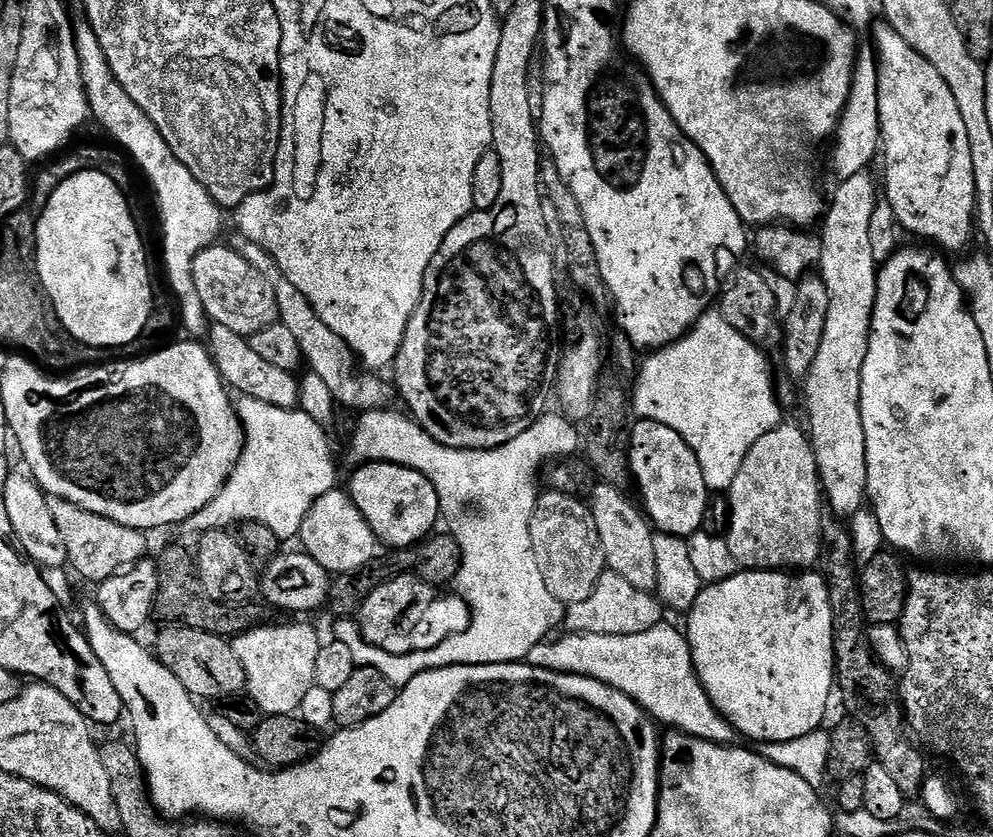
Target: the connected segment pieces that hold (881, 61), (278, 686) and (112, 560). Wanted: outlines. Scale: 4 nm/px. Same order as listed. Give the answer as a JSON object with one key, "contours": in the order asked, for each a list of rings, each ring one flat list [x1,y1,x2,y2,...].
{"contours":[[[880,22,875,25,875,32,876,40,874,39,874,47,876,50,876,65,878,66,878,118,880,119,882,160,884,156,884,180,882,176,883,195,890,202,890,206,894,210,897,224,900,225,901,229,907,235,909,232,910,235,917,236,920,239,917,241,927,242,929,245,937,244,937,246,932,246,935,246,944,254,949,254,948,252,960,252,971,242,972,232,974,236,976,191,974,190,974,165,970,158,970,138,966,134,966,125,962,123,962,113,958,110,958,102,954,99,954,94,951,92,950,86,946,86,946,81,942,78,942,74,938,74,938,70,934,70,934,66,930,66,930,62,926,62,926,58,922,58,922,54,918,54,918,50,914,50,914,46,910,46,910,42,906,42,906,38,902,38,902,34,898,34,898,30,894,30,886,22]],[[271,622,254,627,231,641,234,654,238,656,238,662,242,664,242,670,248,679,247,695,260,707,265,716,291,716,299,709,306,690,313,688,316,683,314,662,318,662,321,643,322,637,308,624,271,624]],[[48,496,47,499,50,514,54,516,54,526,58,526,58,534,62,534,71,571,76,571,82,579,93,582,108,580,149,555,148,540,144,537,147,535,141,529,122,526,110,518,82,510,57,496]]]}

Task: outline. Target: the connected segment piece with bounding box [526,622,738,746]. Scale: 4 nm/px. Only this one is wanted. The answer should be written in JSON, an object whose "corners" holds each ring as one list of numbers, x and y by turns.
{"corners":[[661,622,650,630,642,630,642,634,564,634,561,640,549,639,543,644,534,646,526,658,526,663,535,668,551,672,565,672,575,676,589,676,622,694,629,696,643,712,648,713,657,725,669,724,669,729,685,732,694,738,702,738,715,744,735,745,738,733,732,729,730,722,718,714,718,710,710,702,706,690,696,673,692,661,692,651,688,645,688,637,672,624]]}

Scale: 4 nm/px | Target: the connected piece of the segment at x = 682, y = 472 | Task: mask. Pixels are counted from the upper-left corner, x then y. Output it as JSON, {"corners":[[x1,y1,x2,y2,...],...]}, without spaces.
{"corners":[[637,419,630,428,628,467,634,484,640,487,640,496,644,499,642,508,653,529,659,530,665,536,687,538,705,527,704,515,708,512,710,493,706,478,702,478,702,466,698,466,698,458,694,458,694,450,686,446,682,434,670,430,670,426,662,426,662,422]]}

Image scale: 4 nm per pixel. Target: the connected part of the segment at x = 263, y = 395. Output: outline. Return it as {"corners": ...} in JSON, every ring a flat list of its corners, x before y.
{"corners":[[212,324,206,333,206,344,216,369,220,371,220,377,233,393,258,398,258,402,270,402,270,406,296,408,299,405,300,380,293,373,273,366,254,350,250,350,247,336,234,334,234,330,221,324]]}

